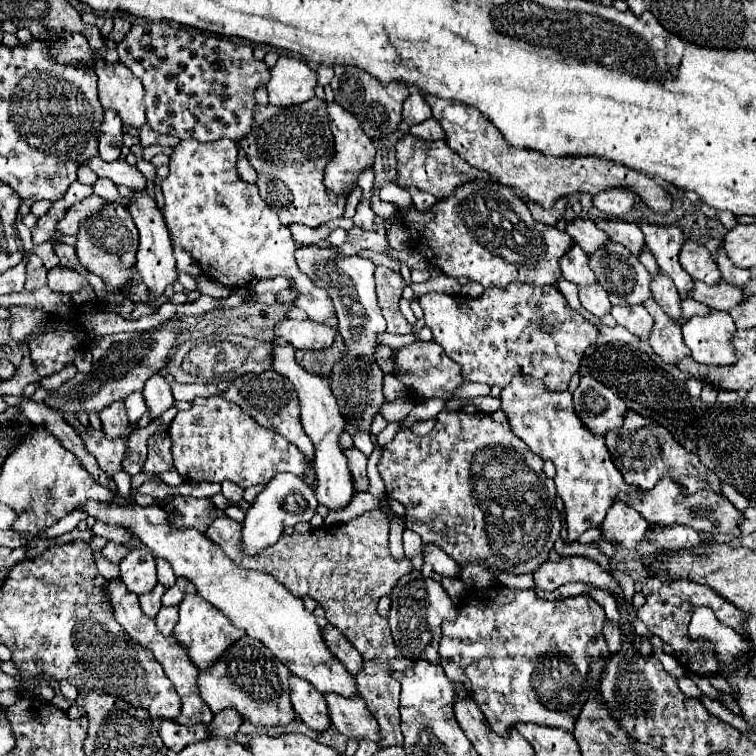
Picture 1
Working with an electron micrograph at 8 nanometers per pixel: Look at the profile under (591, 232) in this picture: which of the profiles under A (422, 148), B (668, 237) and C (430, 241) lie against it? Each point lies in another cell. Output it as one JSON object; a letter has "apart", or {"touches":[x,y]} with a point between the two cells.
{"A":"apart","B":"apart","C":{"touches":[570,236]}}

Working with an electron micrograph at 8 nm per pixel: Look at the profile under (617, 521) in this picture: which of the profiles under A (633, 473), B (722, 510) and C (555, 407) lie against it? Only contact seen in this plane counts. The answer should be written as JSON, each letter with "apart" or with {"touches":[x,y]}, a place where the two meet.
{"A":"apart","B":{"touches":[636,511]},"C":{"touches":[605,514]}}

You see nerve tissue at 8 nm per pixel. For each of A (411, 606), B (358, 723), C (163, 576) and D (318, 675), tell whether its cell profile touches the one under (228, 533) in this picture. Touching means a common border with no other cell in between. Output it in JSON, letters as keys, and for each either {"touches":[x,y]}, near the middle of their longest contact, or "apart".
{"A":{"touches":[394,642]},"B":{"touches":[371,714]},"C":"apart","D":{"touches":[251,568]}}

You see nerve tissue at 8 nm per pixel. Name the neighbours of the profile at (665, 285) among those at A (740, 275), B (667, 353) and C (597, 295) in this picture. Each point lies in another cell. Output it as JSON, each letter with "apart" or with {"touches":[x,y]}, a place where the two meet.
{"A":"apart","B":{"touches":[665,311]},"C":"apart"}

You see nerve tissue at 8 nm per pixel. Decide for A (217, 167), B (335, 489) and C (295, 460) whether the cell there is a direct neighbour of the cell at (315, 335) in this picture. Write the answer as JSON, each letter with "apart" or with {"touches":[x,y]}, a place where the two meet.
{"A":{"touches":[319,321]},"B":{"touches":[286,342]},"C":"apart"}

